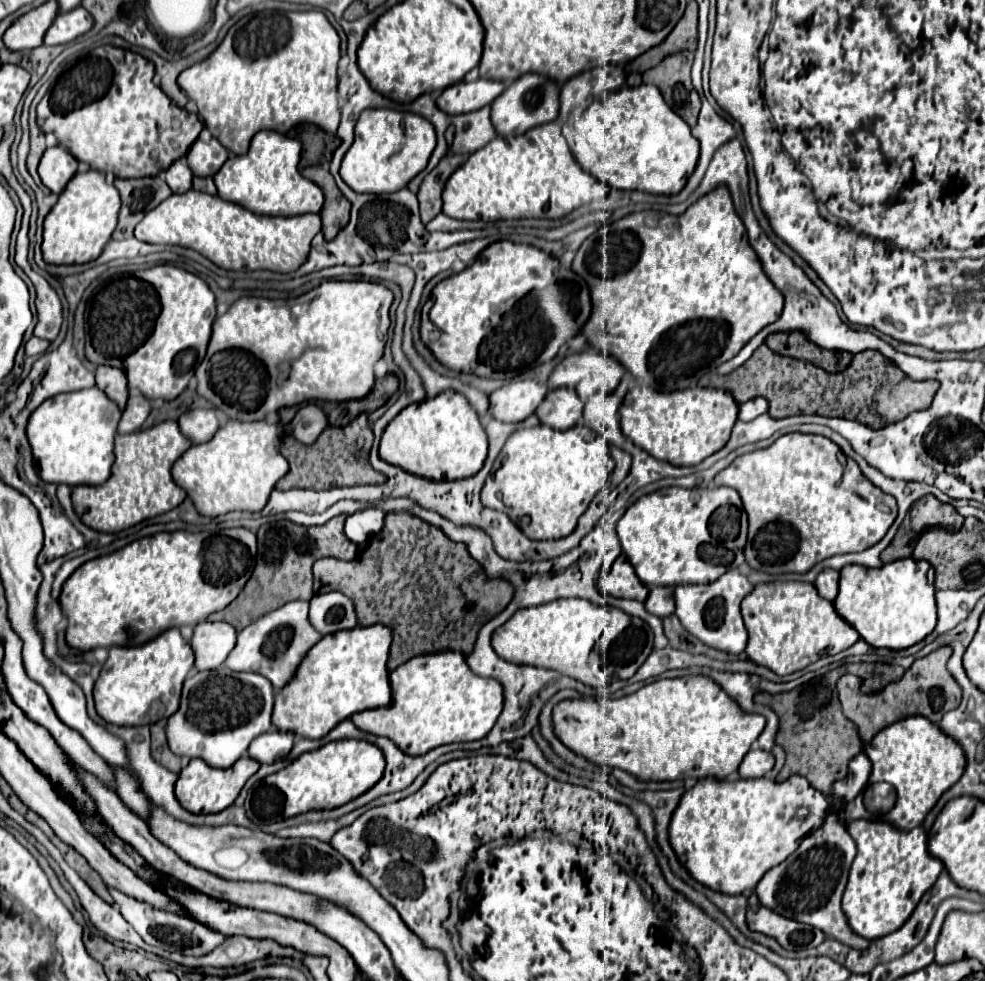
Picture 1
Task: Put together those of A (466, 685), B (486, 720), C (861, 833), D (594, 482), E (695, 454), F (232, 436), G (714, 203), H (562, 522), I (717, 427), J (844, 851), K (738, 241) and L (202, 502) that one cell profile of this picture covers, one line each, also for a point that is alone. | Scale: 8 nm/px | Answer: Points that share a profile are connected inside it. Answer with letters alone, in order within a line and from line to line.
A B
C
D H
E I
F L
G K
J

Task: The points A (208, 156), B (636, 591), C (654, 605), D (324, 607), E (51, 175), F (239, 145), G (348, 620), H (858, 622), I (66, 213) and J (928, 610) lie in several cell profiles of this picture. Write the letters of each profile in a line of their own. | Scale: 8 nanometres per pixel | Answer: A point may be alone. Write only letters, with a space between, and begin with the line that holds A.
A
B
C
D G
E
F
H J
I

